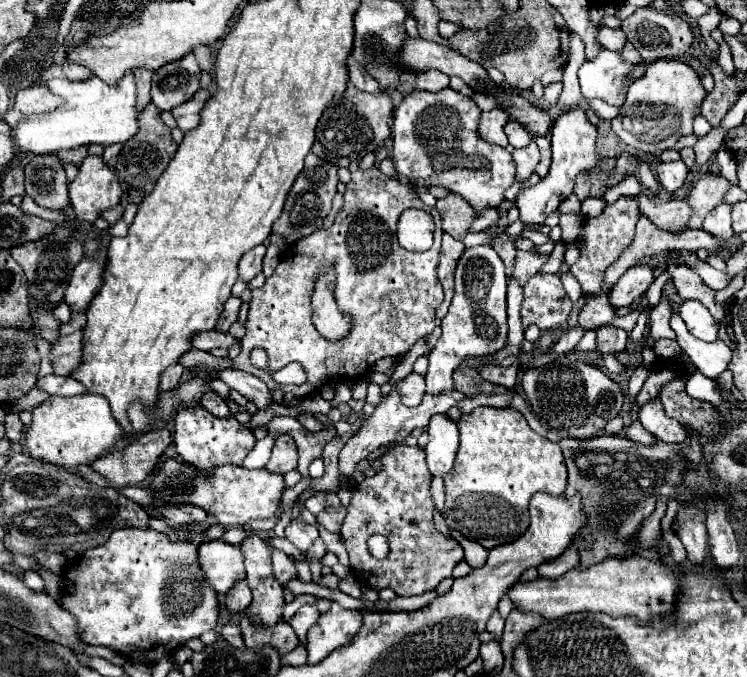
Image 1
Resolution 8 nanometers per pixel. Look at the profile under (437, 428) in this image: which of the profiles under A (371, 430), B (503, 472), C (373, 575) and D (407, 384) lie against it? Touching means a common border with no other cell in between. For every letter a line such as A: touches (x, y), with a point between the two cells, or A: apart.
A: touches (432, 417)
B: touches (457, 450)
C: touches (426, 463)
D: apart

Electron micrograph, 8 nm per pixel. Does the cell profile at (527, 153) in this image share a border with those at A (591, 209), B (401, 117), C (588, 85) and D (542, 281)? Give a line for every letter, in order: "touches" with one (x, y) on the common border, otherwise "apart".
A: apart
B: touches (515, 166)
C: apart
D: apart

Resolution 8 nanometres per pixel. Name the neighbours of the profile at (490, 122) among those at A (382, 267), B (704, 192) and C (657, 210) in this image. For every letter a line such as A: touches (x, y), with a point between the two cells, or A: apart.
A: apart
B: apart
C: apart

